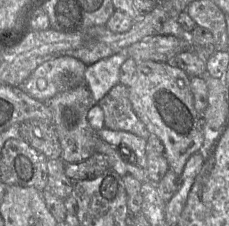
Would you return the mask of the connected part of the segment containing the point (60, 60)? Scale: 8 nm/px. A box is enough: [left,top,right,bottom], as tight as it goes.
[20,56,87,102]

